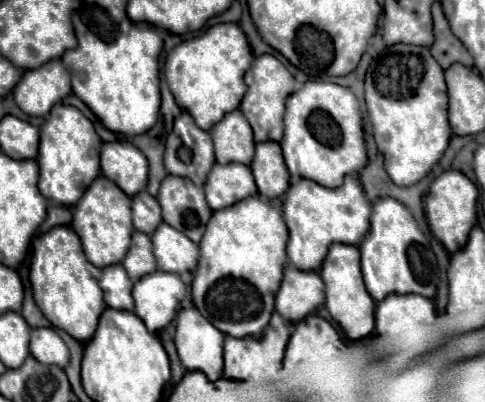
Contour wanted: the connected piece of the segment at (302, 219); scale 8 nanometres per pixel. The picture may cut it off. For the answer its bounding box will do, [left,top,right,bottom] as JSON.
[284,176,370,272]

